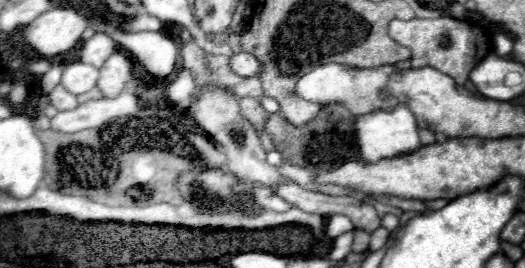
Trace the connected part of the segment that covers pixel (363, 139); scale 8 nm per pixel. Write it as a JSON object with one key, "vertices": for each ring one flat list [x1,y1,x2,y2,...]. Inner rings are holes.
{"vertices":[[396,106,392,112,372,112,364,116,356,116,356,138,360,146,360,156,366,162,386,160,392,156,406,156,408,152,416,152,416,148,422,148,418,126,412,116,412,112,406,106]]}

